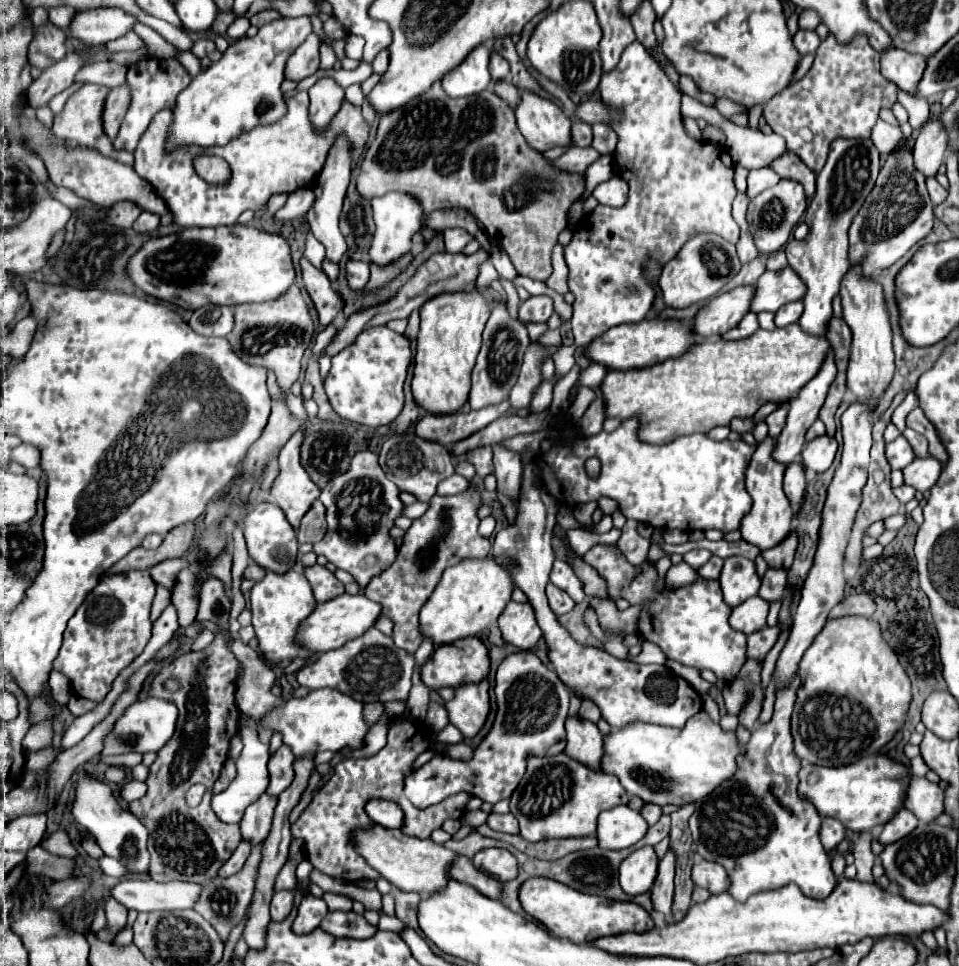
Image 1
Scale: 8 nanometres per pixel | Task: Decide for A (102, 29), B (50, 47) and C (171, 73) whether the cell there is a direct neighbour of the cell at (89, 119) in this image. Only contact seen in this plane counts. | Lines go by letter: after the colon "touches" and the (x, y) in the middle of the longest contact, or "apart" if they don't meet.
A: apart
B: apart
C: touches (120, 149)

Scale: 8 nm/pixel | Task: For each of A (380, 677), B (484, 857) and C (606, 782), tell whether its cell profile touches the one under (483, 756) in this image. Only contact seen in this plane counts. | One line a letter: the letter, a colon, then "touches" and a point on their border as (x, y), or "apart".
A: apart
B: apart
C: touches (526, 767)

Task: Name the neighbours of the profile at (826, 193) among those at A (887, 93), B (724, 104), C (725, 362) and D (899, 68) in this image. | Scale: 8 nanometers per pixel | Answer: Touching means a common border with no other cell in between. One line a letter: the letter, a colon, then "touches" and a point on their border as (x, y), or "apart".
A: touches (833, 141)
B: apart
C: touches (807, 332)
D: apart

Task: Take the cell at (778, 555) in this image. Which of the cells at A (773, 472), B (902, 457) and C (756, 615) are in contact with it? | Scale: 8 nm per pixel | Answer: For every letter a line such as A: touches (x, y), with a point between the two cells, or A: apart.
A: touches (780, 542)
B: apart
C: apart

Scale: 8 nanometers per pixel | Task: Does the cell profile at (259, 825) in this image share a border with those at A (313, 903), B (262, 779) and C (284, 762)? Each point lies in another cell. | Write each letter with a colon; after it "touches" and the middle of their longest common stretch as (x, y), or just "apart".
A: apart
B: touches (248, 806)
C: touches (270, 795)

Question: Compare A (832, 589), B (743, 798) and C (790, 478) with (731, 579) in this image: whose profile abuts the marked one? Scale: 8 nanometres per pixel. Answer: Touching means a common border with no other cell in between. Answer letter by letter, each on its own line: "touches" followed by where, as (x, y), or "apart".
A: apart
B: apart
C: apart

